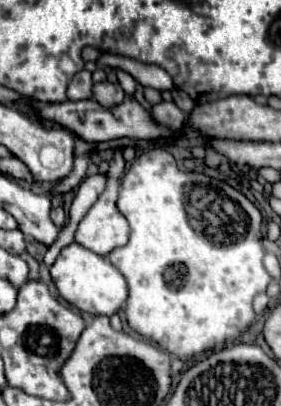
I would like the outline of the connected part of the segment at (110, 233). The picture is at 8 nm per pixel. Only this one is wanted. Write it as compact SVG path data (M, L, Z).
M117 151L113 155L113 159L109 161L109 171L107 171L107 185L103 189L103 193L99 195L99 199L93 203L93 207L85 213L85 217L81 219L77 233L75 233L75 241L79 245L83 245L85 249L97 253L97 255L107 255L109 251L113 251L115 247L121 247L127 243L129 237L129 225L123 219L123 215L117 211L117 193L119 193L119 179L125 173L125 161L121 157L121 151Z

